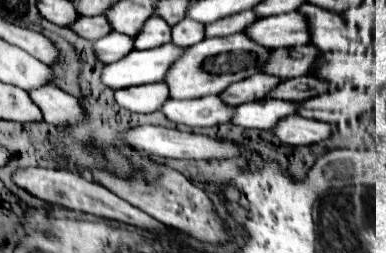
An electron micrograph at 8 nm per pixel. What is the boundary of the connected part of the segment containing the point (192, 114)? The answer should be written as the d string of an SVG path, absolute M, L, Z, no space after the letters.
M202 96L198 100L166 100L160 110L170 122L192 128L228 122L232 114L232 108L226 106L218 96Z

